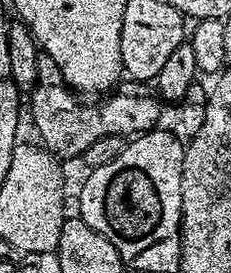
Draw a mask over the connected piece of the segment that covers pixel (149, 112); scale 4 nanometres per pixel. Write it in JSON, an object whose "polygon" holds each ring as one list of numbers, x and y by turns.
{"polygon":[[37,54,37,82,30,93,32,99,32,124,40,135,39,143,61,161,80,156,91,144,96,144,100,136,124,136,132,138,141,132,151,132,157,127,161,101,144,82,124,82,107,97,101,108,87,108,81,97,65,84,62,70,54,66,50,54]]}

